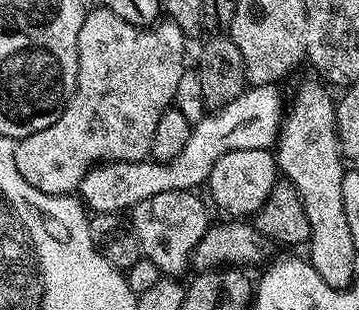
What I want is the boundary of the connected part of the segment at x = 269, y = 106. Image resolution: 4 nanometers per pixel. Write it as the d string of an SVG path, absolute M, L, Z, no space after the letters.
M249 85L230 104L205 113L202 121L195 123L190 132L190 140L186 140L186 148L178 152L178 156L169 162L157 162L155 160L145 160L143 162L102 162L94 166L89 174L82 180L78 194L85 207L92 214L118 214L131 211L132 207L137 206L142 200L151 200L162 192L171 190L190 190L195 191L207 183L210 172L222 156L231 150L245 150L246 148L258 148L266 150L275 147L276 139L280 136L280 124L284 121L286 113L286 102L280 99L280 94L275 85L253 86Z

